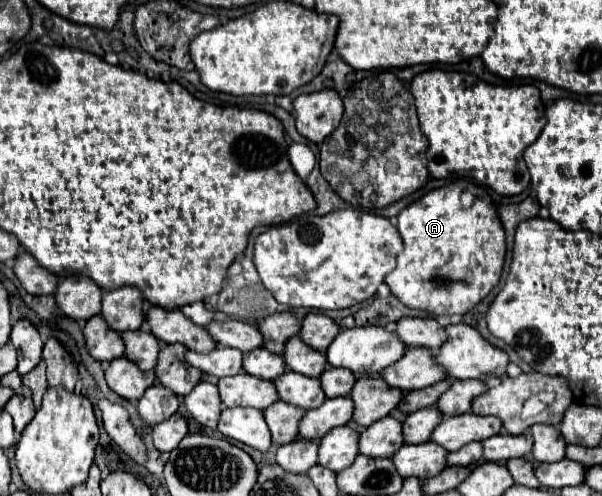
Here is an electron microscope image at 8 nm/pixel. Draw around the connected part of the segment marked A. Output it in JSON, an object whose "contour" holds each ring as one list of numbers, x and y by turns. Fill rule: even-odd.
{"contour":[[457,180,431,190,429,194,425,194,417,202,411,202,399,212,397,230,403,238,405,248,397,256,395,270,385,276,385,284,391,288,391,294,397,296,407,308,427,310,437,316,463,316,499,282,505,260,505,232,499,222,497,210,483,186,471,180]]}

